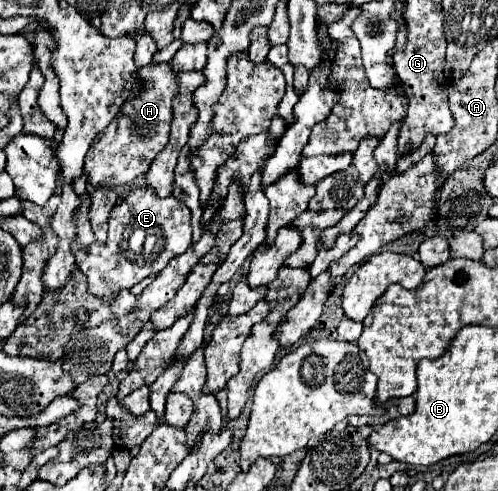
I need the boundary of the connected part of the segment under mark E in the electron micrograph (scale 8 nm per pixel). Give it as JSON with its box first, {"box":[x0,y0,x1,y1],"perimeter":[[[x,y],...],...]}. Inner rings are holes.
{"box":[77,188,191,302],"perimeter":[[[137,188],[109,214],[109,238],[105,244],[93,242],[81,248],[77,256],[79,270],[87,276],[89,292],[113,302],[121,290],[131,290],[151,272],[161,272],[171,258],[191,246],[191,212],[185,204],[169,198],[157,198],[153,190]]]}

